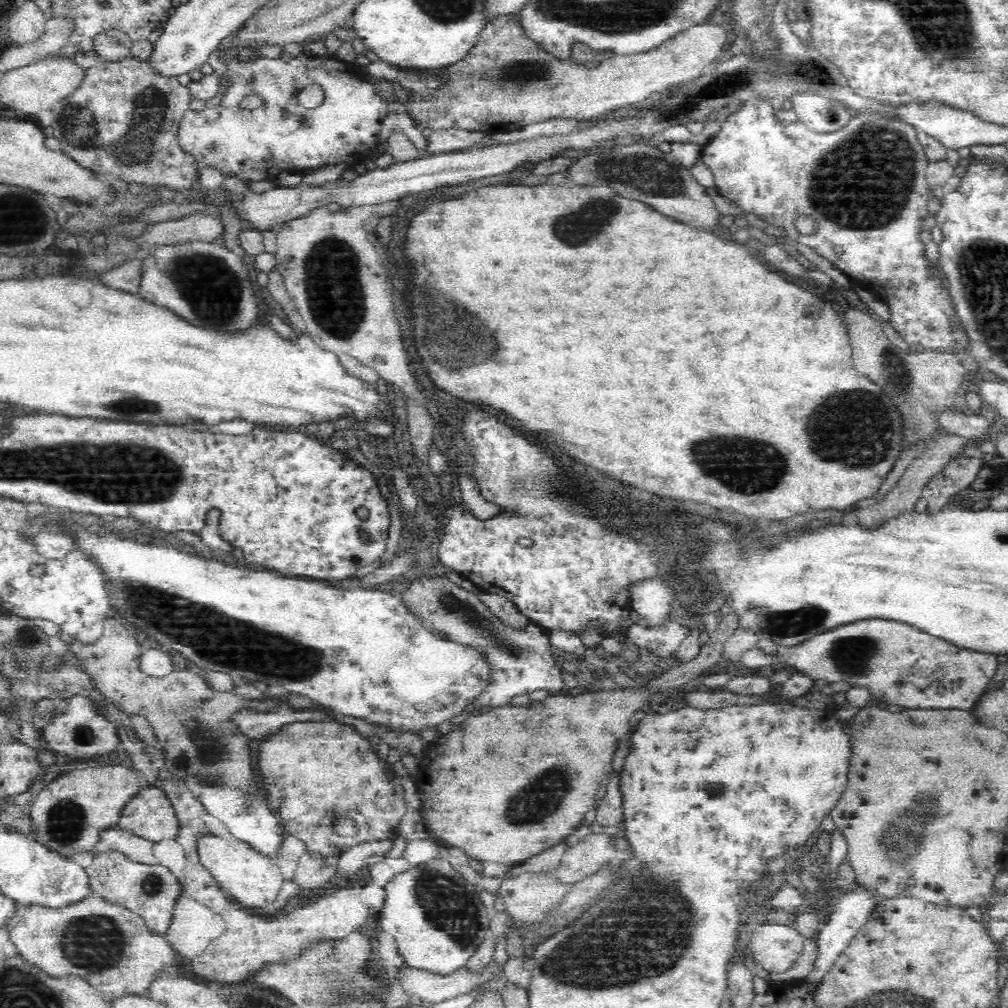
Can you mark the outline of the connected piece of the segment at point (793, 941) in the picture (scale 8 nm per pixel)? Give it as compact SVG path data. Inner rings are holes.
M762 924L753 930L752 957L768 973L784 973L802 956L803 938L792 926Z

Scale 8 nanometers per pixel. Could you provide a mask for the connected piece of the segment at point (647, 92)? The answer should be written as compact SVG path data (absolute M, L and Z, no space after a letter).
M508 16L508 18L498 18L498 20L486 23L486 42L477 40L462 60L451 64L449 67L445 67L446 70L444 70L444 72L448 72L447 76L452 78L450 88L444 88L435 98L432 98L431 102L408 102L408 105L411 107L411 116L418 127L429 129L432 132L440 129L466 129L482 130L495 134L501 130L516 131L517 129L523 129L529 124L536 124L537 122L542 122L549 118L579 118L584 121L585 119L602 116L602 114L619 114L626 111L628 106L636 105L636 102L640 102L640 100L648 100L648 98L660 96L660 93L666 92L666 88L672 87L672 84L675 86L679 83L686 84L690 81L694 81L696 78L699 78L699 76L702 76L702 74L705 74L707 69L721 58L728 49L728 45L726 44L726 42L728 42L728 32L726 32L726 28L722 26L722 22L715 22L714 24L704 23L687 28L686 31L673 36L670 40L667 40L650 52L641 52L639 55L615 55L611 59L604 59L597 67L589 69L584 66L573 64L571 60L568 62L556 62L556 59L552 59L552 56L544 54L544 51L537 50L536 46L532 46L532 43L525 42L524 38L521 38L519 32L516 30L516 26L513 26L513 20L513 16Z

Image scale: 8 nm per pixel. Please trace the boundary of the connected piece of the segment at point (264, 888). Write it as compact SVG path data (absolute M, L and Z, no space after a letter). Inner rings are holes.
M213 834L205 836L197 842L197 851L201 863L212 873L218 884L228 890L228 896L233 901L251 911L268 912L271 910L282 890L282 882L285 880L280 867L274 860L253 851L249 845L238 839L222 839Z

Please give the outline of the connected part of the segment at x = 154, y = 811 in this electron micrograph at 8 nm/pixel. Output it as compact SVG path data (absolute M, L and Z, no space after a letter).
M147 786L124 805L116 828L158 842L176 839L180 823L165 792L155 786Z

